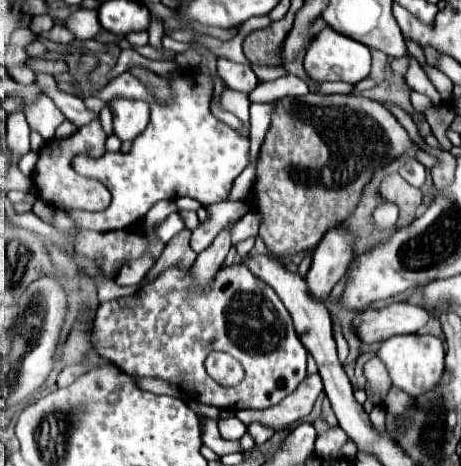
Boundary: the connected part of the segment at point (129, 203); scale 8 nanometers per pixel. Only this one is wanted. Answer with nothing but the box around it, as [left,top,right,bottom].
[67,72,249,232]

